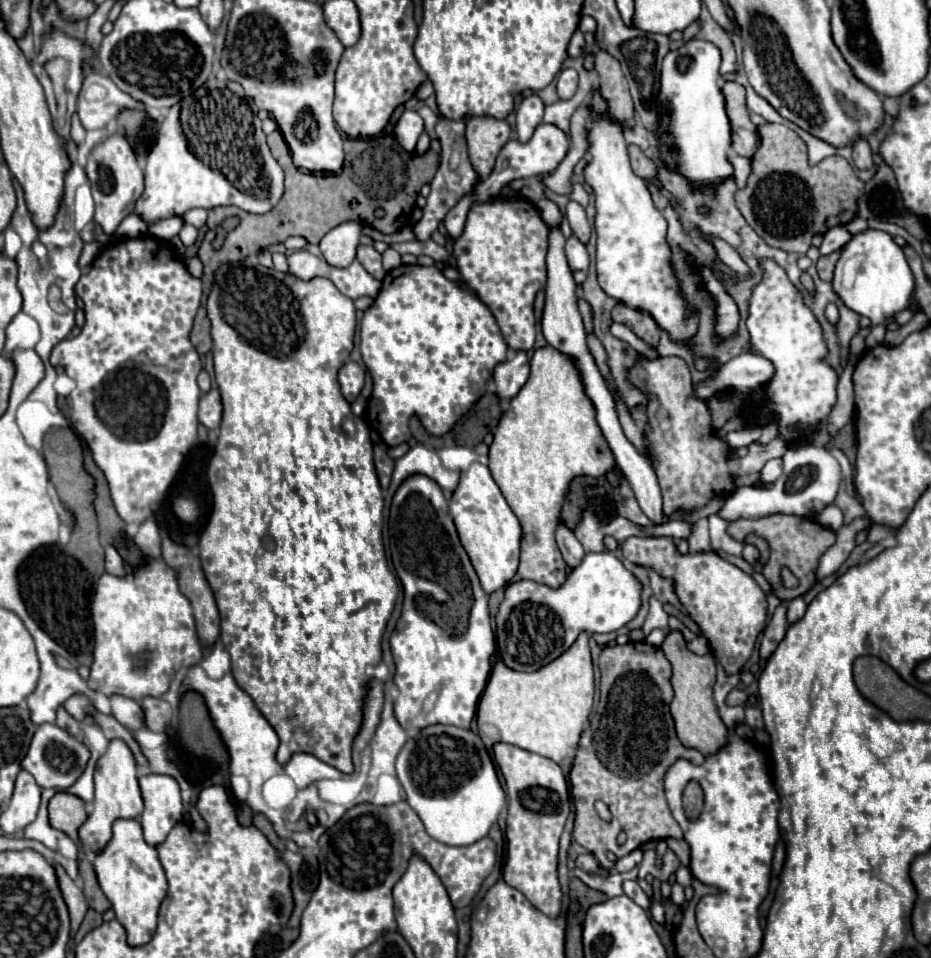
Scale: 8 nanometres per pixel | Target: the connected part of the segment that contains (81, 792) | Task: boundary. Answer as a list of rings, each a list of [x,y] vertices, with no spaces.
[[[93,755],[87,769],[85,769],[85,773],[77,779],[77,783],[69,789],[69,792],[67,789],[67,792],[58,791],[57,793],[75,793],[85,803],[91,803],[93,801],[93,769],[95,769],[95,761],[97,761],[97,757]]]

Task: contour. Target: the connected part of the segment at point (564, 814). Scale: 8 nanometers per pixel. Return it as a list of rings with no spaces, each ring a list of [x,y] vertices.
[[[497,743],[493,755],[505,777],[505,793],[509,801],[505,829],[507,861],[503,867],[503,879],[519,889],[539,911],[555,917],[561,911],[561,885],[557,879],[559,835],[569,817],[569,787],[565,775],[555,761],[515,745]]]

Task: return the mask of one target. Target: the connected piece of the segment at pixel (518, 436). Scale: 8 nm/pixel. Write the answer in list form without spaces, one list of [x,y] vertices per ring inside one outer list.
[[[555,347],[535,349],[531,375],[499,419],[489,447],[491,475],[523,529],[521,561],[513,581],[531,579],[553,589],[565,583],[567,565],[555,543],[555,529],[569,485],[575,477],[601,477],[613,467],[613,453],[597,427],[595,407],[585,395],[577,365]]]

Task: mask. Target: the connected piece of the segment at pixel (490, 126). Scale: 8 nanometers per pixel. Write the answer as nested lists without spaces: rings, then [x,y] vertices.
[[[489,115],[471,117],[467,121],[467,147],[473,169],[487,179],[493,171],[501,147],[511,139],[511,125],[505,119]]]

